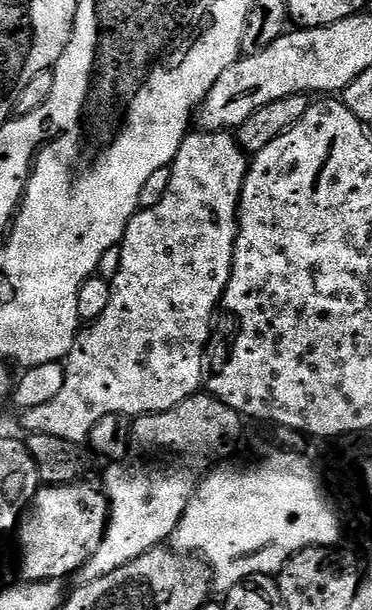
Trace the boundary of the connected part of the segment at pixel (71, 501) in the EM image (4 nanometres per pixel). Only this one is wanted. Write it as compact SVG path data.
M79 479L68 485L47 485L39 488L34 500L23 512L16 525L18 545L22 548L22 577L23 582L49 581L51 579L64 579L68 573L74 574L81 570L92 555L96 555L96 547L106 534L110 522L110 501L106 498L105 488L89 485L85 479Z

